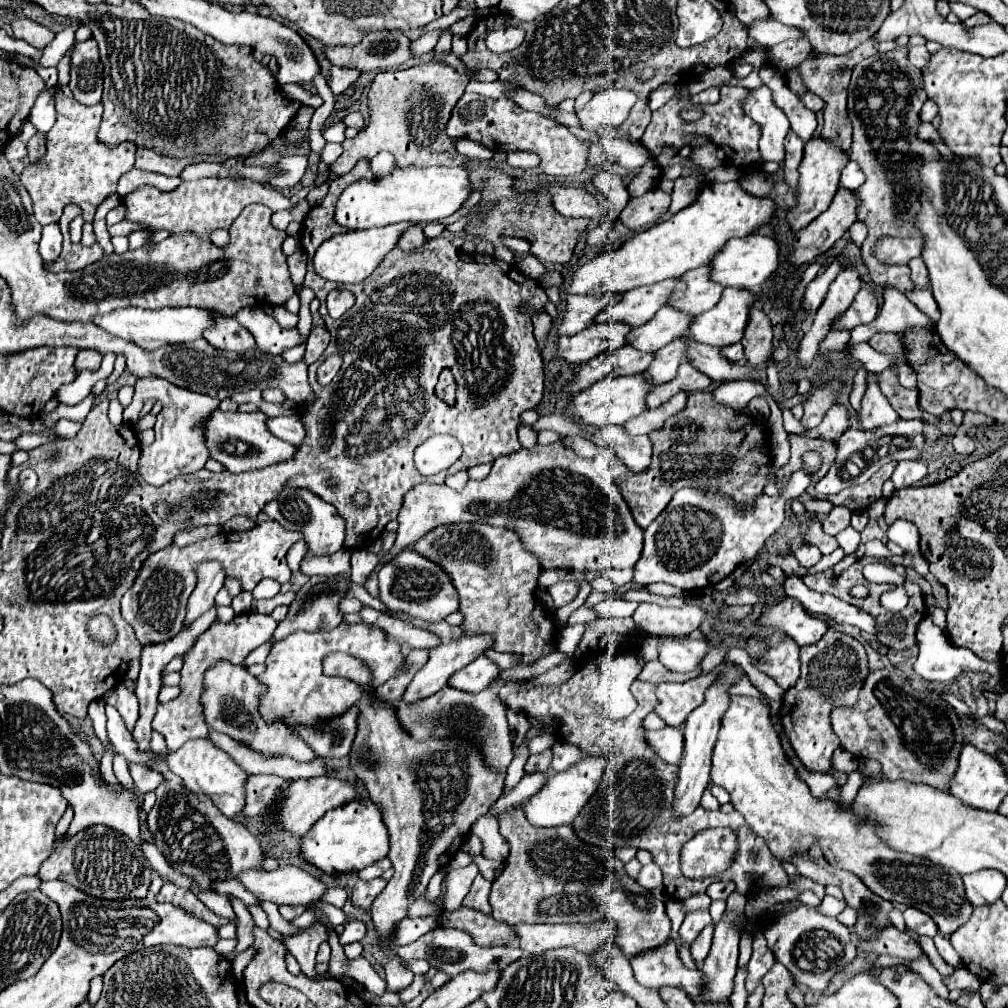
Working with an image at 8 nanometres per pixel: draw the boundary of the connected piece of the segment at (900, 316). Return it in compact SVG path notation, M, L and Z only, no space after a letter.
M886 289L884 291L884 305L878 313L878 317L864 325L864 327L856 327L850 331L850 341L844 349L846 355L850 352L850 347L856 343L864 343L868 341L874 333L902 333L904 329L912 329L912 327L934 327L936 323L922 313L904 293L896 291L896 289Z

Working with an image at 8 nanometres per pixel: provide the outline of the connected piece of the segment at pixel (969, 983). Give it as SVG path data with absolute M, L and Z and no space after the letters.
M958 967L954 971L954 975L946 981L948 989L976 989L978 991L980 985L982 985L982 981L976 975L972 975L968 969L964 969L964 967Z

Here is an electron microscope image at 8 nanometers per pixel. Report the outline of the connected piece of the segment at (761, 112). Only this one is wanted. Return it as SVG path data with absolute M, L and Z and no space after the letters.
M768 87L754 89L750 97L744 103L744 111L748 117L752 117L760 129L760 157L764 161L774 161L778 165L784 163L784 141L790 133L790 121L786 113L782 113L780 107L776 107L772 99L772 91Z

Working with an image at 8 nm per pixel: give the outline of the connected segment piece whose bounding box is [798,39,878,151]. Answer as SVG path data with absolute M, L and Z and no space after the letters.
M870 39L864 41L862 45L858 45L856 49L852 49L852 53L846 55L836 55L836 57L824 57L822 53L816 53L814 57L806 59L804 63L800 63L798 67L798 75L802 77L804 85L816 93L818 97L824 99L826 107L824 107L824 129L822 129L822 137L830 139L834 145L842 147L844 151L850 149L850 141L852 141L852 125L848 119L848 111L846 111L846 91L848 91L848 83L850 83L850 73L854 69L854 65L858 65L862 59L874 55L876 43L872 43Z

